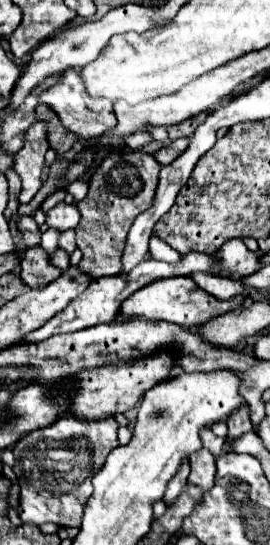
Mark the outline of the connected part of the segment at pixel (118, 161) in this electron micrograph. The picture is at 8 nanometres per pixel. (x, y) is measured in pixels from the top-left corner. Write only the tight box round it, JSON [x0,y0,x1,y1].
[76,150,162,278]

